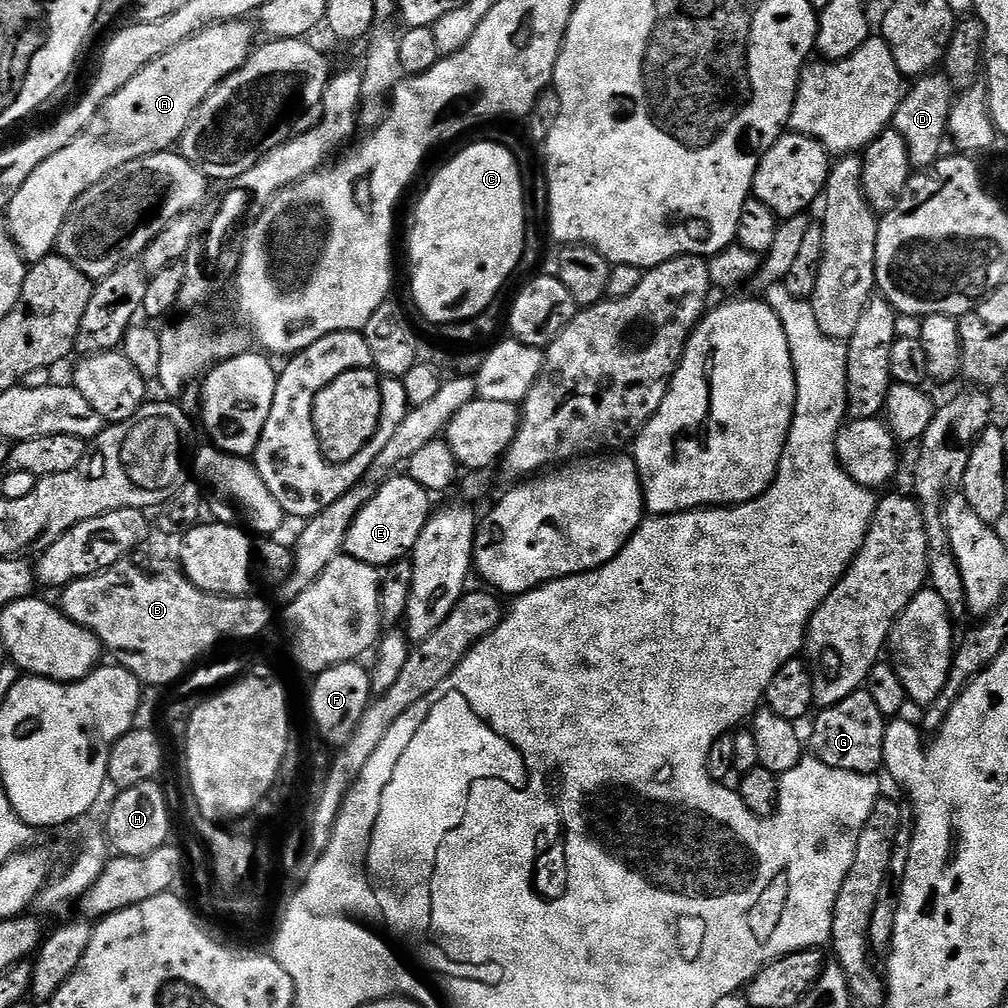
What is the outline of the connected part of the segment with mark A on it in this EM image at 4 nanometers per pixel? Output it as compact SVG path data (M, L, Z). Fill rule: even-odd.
M243 19L212 24L209 28L201 30L198 35L186 38L186 42L174 46L174 50L162 54L154 62L147 64L141 72L134 74L134 78L130 78L130 82L126 82L126 86L122 86L122 90L114 93L101 106L98 114L90 118L86 130L82 130L82 134L78 134L78 138L74 138L70 146L58 150L58 154L50 154L50 158L46 158L46 162L42 162L42 166L38 166L38 170L34 170L34 174L30 174L26 182L22 182L18 194L14 194L14 198L8 203L6 219L14 242L25 261L35 262L53 255L56 239L74 202L82 194L86 194L90 186L102 182L106 174L126 166L126 162L134 162L155 152L169 151L179 141L194 110L198 110L202 101L225 78L234 74L234 70L238 70L248 61L248 56L254 47L252 28L248 23L247 19Z

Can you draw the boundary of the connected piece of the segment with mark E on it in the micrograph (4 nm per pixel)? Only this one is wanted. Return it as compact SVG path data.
M392 474L385 480L388 481L377 487L370 502L366 502L358 518L354 518L344 542L347 555L373 566L387 566L395 560L405 559L418 542L418 534L422 534L428 517L434 511L433 497L407 474Z

